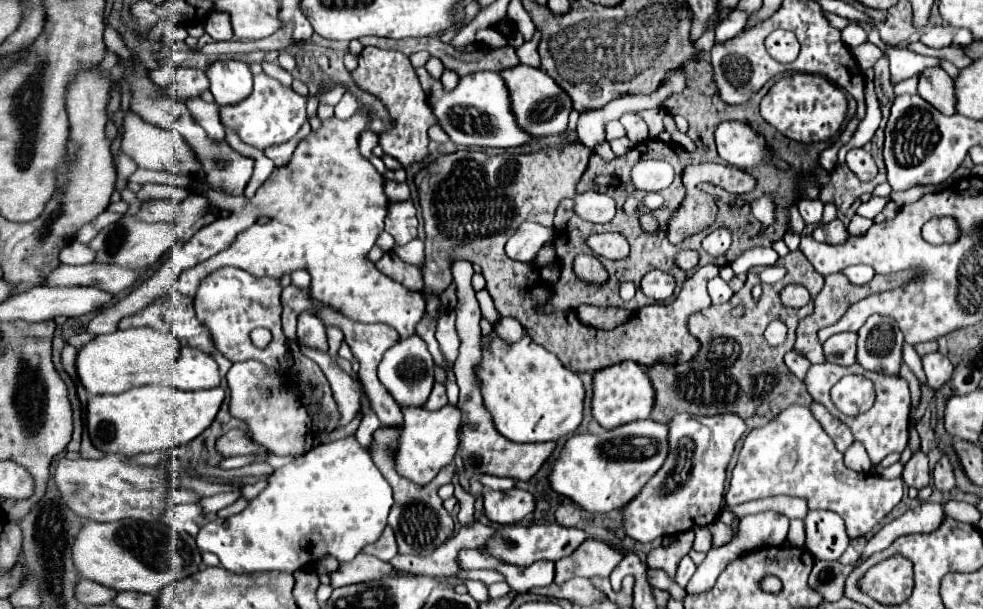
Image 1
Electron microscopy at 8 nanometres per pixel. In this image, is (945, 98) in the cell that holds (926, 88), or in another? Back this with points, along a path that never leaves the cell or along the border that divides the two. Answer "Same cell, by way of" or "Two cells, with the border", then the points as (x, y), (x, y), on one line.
Same cell, by way of (935, 93)

